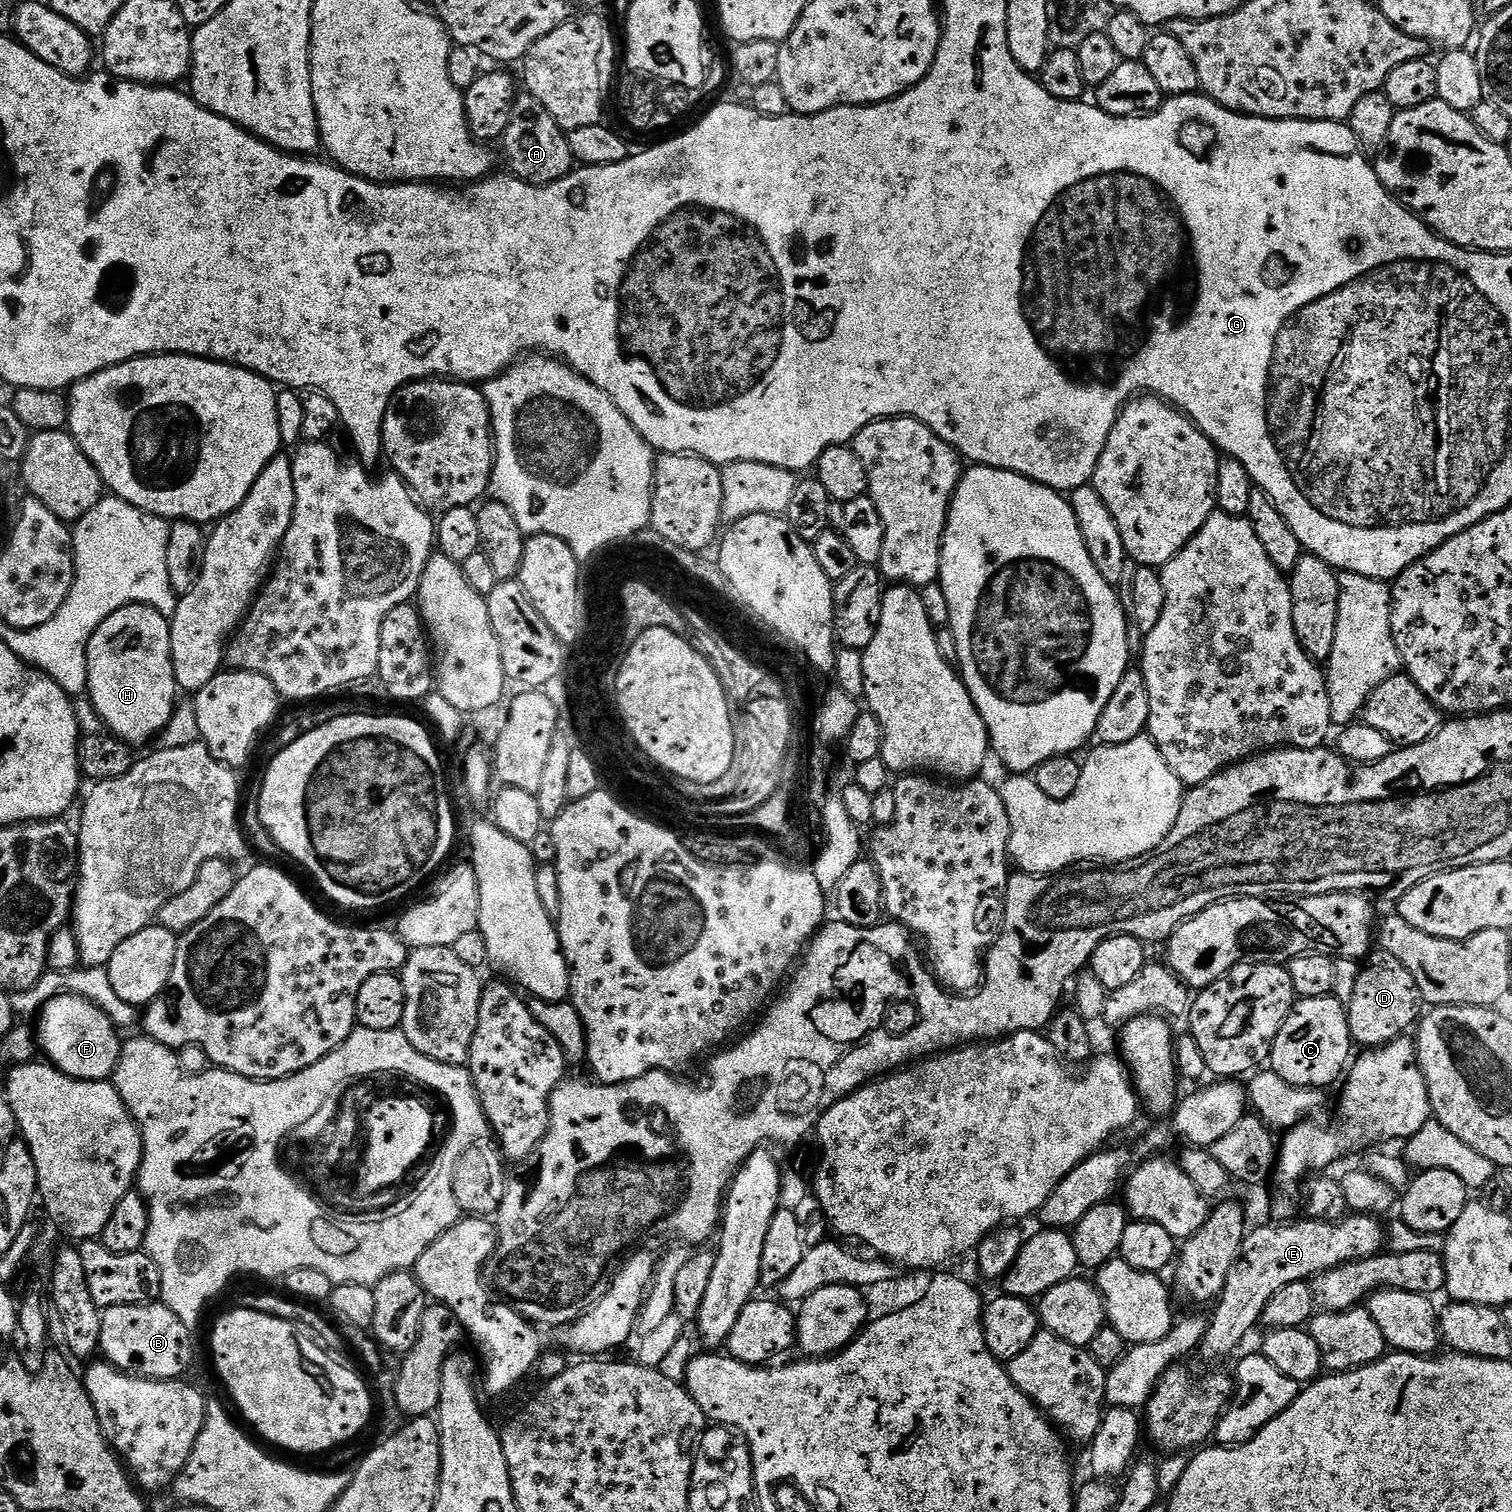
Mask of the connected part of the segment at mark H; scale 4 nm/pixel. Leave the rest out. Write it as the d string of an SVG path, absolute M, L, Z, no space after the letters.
M149 604L120 608L88 643L88 691L92 708L107 731L125 744L139 746L152 740L172 720L178 689L172 665L172 625Z

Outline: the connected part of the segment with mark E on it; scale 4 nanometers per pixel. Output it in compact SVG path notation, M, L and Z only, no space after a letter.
M1349 1214L1335 1222L1300 1219L1268 1222L1265 1228L1253 1227L1245 1236L1234 1270L1230 1270L1224 1293L1215 1305L1216 1313L1211 1313L1199 1355L1208 1360L1230 1355L1251 1334L1252 1327L1263 1321L1266 1305L1282 1286L1290 1286L1290 1282L1308 1282L1343 1264L1379 1256L1386 1244L1385 1225L1380 1225L1372 1214Z

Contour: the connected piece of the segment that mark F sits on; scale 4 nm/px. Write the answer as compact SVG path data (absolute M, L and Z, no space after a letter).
M55 996L38 1013L38 1044L47 1063L79 1080L108 1080L120 1065L118 1025L104 1009L84 996Z

